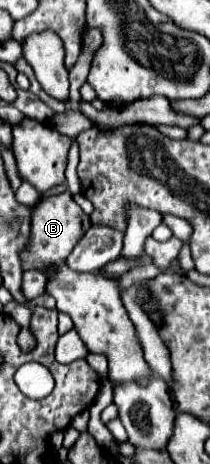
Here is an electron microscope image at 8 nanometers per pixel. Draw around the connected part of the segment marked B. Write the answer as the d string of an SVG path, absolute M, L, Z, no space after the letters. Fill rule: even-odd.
M69 191L43 199L31 213L31 235L29 235L27 245L19 253L23 271L35 269L47 275L45 293L55 297L57 309L65 311L73 319L75 331L79 333L87 349L91 353L107 355L111 381L123 383L123 381L137 379L139 383L145 383L153 373L147 361L143 359L143 349L137 343L135 327L121 303L119 287L127 287L135 279L141 279L141 277L153 279L155 275L160 274L160 271L157 271L155 265L147 265L145 269L139 267L121 275L119 281L111 281L97 273L79 273L79 271L69 269L65 259L69 257L71 249L79 243L79 239L89 227L91 227L89 215L83 213L83 209L73 201L73 195ZM73 281L75 281L75 287L73 287Z

